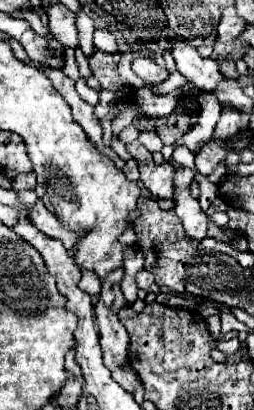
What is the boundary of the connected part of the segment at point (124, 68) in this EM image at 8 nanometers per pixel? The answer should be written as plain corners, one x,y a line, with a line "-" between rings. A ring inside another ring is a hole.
141,50
127,52
123,55
124,56
121,57
121,60
118,63
119,75
125,78
128,81
128,83
134,88
147,87
148,83
143,81
141,78
138,78
138,76
132,71
131,63
135,58
139,56
149,58
152,58
153,56
149,52

